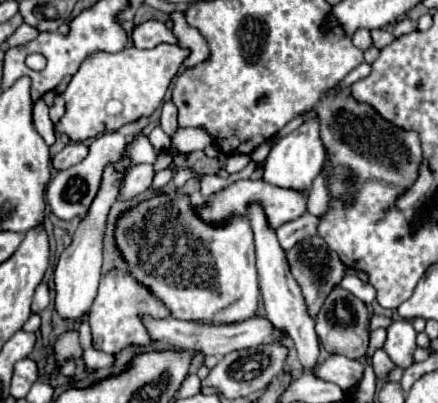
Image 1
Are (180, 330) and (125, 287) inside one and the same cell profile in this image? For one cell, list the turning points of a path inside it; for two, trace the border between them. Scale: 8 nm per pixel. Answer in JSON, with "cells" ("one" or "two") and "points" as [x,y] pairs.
{"cells":"two","points":[[150,344],[151,339],[148,335],[148,332],[146,331],[145,325],[142,323],[141,316],[145,314],[159,318],[170,316]]}

